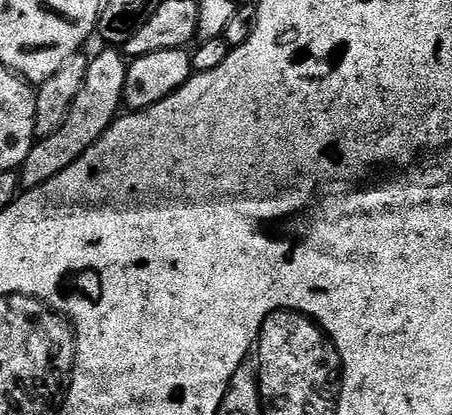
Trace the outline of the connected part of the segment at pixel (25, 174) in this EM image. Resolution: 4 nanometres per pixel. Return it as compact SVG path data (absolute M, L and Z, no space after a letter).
M107 46L102 50L104 52L97 53L95 57L92 55L88 59L85 86L81 86L81 94L77 94L69 110L69 118L65 118L65 126L61 126L61 130L57 130L51 136L36 139L34 146L29 150L18 173L20 185L24 189L41 186L49 182L49 178L61 174L61 170L73 166L73 162L77 162L77 158L81 158L81 154L85 154L85 150L89 150L89 146L93 146L120 115L129 60L122 51L114 47Z

